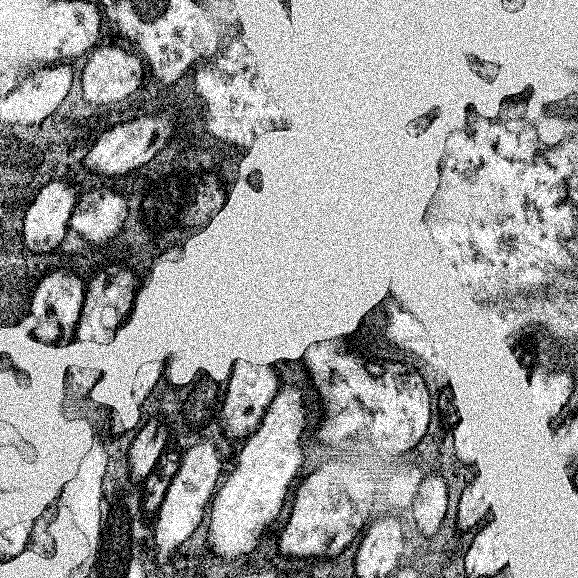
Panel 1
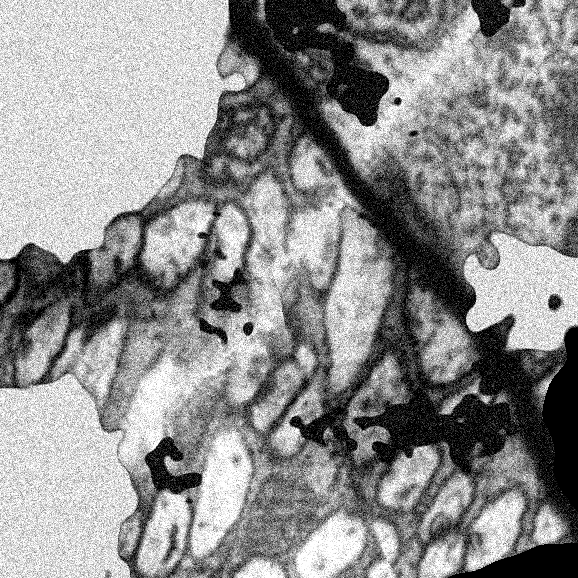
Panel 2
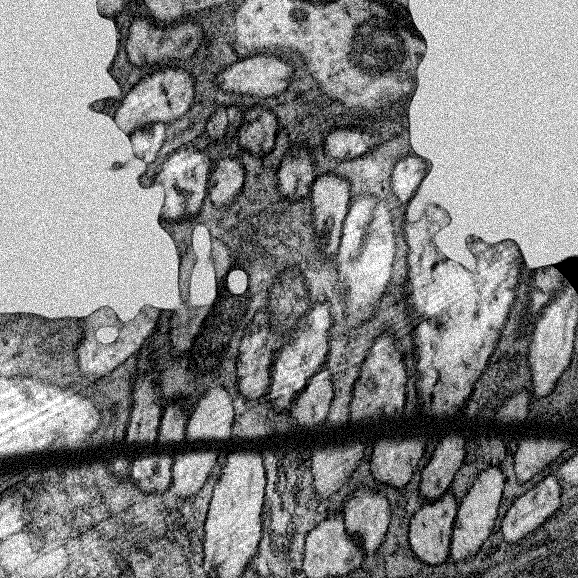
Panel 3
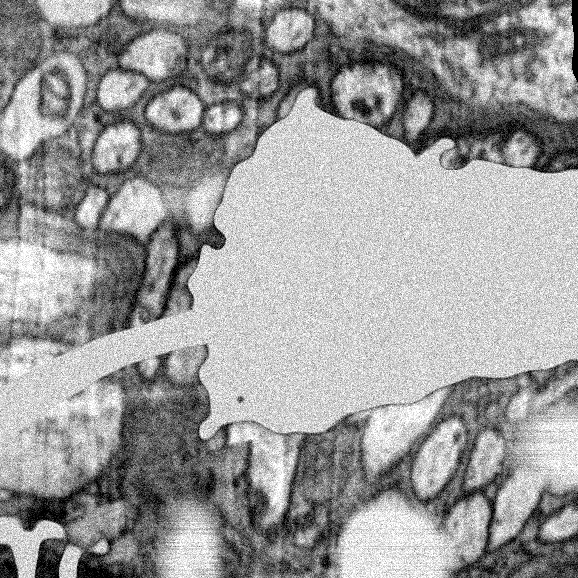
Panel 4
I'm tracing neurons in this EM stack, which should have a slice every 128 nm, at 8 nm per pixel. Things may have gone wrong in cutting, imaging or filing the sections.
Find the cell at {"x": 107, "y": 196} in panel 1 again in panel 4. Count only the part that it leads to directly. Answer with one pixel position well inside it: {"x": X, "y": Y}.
{"x": 121, "y": 88}

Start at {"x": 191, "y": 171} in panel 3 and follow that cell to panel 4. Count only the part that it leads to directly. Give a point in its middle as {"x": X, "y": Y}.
{"x": 177, "y": 110}

